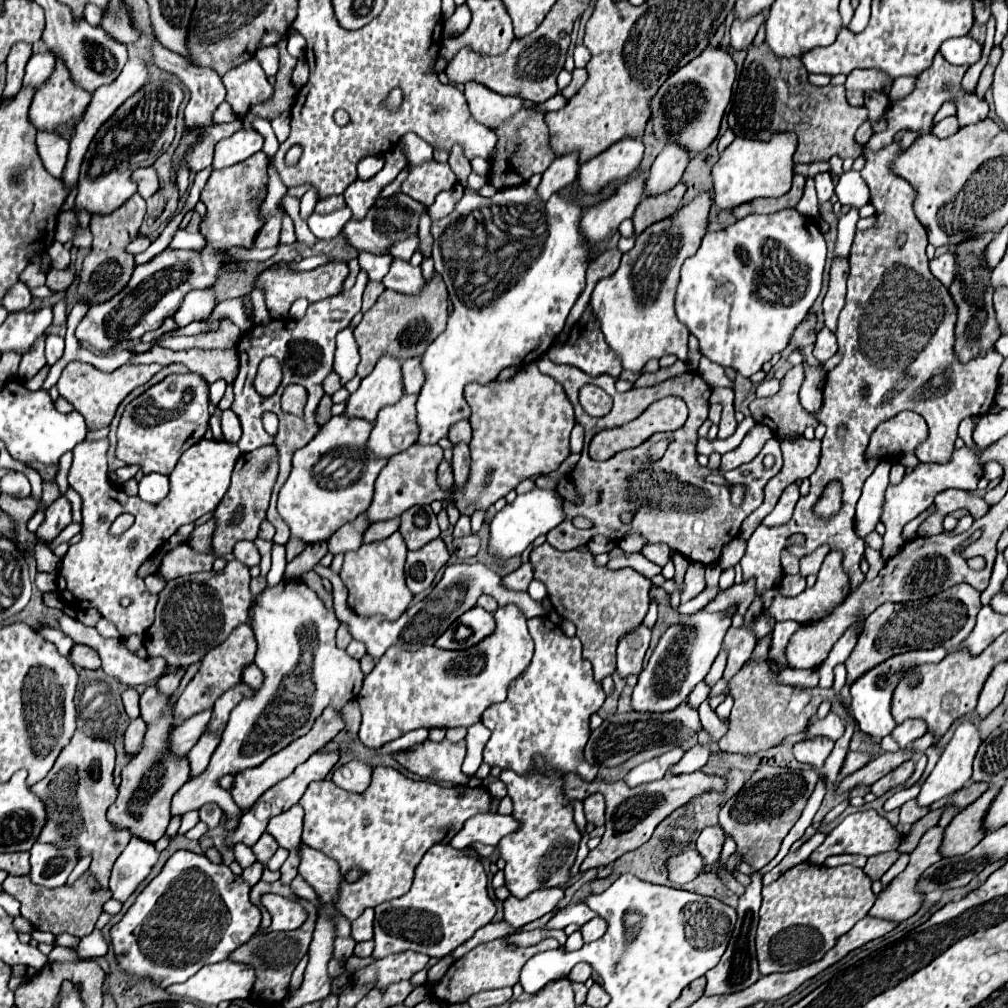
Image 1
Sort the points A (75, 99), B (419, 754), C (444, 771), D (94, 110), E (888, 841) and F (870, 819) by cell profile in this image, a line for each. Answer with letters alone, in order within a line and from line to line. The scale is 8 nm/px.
A
B C
D
E F

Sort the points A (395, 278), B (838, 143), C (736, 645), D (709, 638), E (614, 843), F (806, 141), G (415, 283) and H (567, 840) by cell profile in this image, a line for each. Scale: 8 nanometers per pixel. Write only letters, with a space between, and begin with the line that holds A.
A G
B F
C
D
E
H

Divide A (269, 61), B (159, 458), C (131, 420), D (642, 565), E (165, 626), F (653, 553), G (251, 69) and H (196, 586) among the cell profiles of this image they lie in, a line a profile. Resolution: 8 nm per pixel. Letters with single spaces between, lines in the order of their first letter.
A
B C
D
E H
F
G

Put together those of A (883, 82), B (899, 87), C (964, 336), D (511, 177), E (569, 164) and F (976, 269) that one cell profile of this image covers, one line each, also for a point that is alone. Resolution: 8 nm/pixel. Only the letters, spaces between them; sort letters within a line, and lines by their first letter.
A
B
C F
D
E

